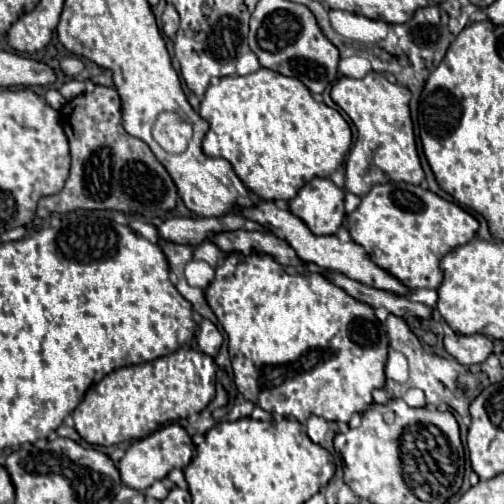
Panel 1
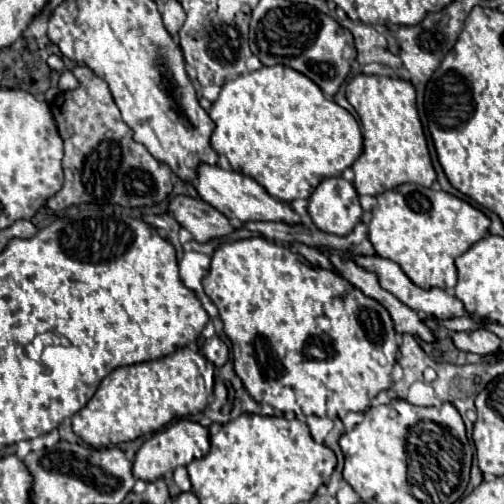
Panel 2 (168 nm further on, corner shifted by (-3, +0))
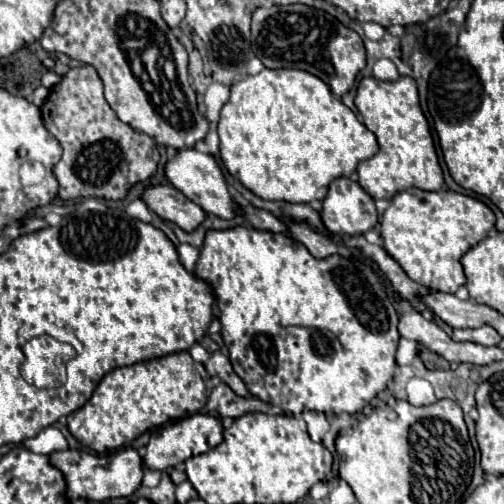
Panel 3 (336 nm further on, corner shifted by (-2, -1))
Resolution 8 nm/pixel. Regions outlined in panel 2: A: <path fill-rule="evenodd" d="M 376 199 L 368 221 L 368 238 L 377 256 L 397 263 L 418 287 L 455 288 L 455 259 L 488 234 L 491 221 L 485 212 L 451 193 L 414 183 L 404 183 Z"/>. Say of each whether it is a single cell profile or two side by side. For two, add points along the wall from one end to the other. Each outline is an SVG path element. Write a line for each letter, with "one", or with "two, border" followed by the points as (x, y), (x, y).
A: one

